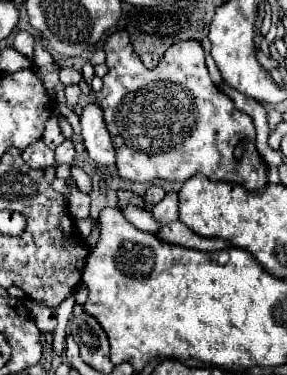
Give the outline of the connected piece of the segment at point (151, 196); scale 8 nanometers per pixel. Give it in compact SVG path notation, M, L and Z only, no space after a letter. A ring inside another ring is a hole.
M151 185L151 187L147 189L147 193L145 193L145 205L151 207L151 205L155 205L157 201L161 201L163 197L165 197L163 187L159 187L159 185Z

